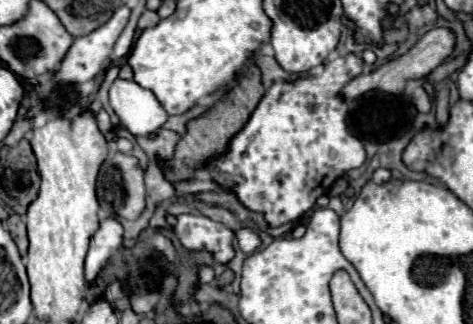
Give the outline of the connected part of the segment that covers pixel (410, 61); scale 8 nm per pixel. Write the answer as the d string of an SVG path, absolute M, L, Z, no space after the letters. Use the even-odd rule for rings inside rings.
M436 27L436 29L430 29L428 33L424 33L418 43L408 49L404 55L396 57L396 59L390 59L388 63L380 65L378 69L370 71L370 73L362 73L358 75L356 79L352 79L344 89L344 97L360 97L362 93L366 91L372 91L372 89L380 89L380 91L388 91L388 93L402 93L404 91L404 85L408 79L416 79L416 77L422 77L422 75L428 75L432 69L436 69L454 49L454 35L450 33L450 29L444 29L444 27Z

